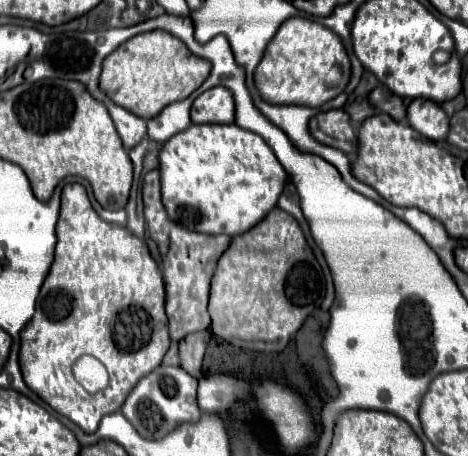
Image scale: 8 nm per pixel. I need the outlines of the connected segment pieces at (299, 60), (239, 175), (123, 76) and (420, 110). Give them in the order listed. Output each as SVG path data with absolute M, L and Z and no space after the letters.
M292 16L288 18L280 30L276 32L276 38L268 44L266 56L262 58L262 64L258 64L254 74L256 86L260 90L260 96L270 104L300 104L310 108L320 108L322 104L336 98L350 82L350 58L346 54L346 48L338 34L334 34L330 28L322 26L320 22L314 22L304 16Z
M192 124L186 132L170 138L160 152L162 200L168 216L182 226L204 234L238 236L254 228L272 208L276 208L286 180L286 170L274 156L272 148L258 134L236 124Z
M152 30L126 40L110 56L106 56L100 86L116 104L148 120L158 116L168 104L184 100L198 90L210 70L212 64L200 56L194 56L182 40L164 30Z
M416 98L408 106L408 120L414 130L434 142L442 142L448 138L450 130L450 116L438 106L434 100Z

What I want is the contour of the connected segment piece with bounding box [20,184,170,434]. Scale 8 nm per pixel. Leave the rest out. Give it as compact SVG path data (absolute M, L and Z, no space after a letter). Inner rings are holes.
M82 184L64 186L62 216L58 220L56 258L50 268L50 274L42 284L36 314L30 320L30 324L22 330L20 370L24 382L46 404L50 404L62 416L70 418L84 432L96 432L102 416L118 412L130 390L136 386L136 382L148 372L152 372L156 366L160 366L164 354L168 352L170 334L164 304L164 278L156 260L150 256L150 250L144 244L144 240L134 236L124 226L104 222L92 208L88 192ZM84 354L98 358L108 370L108 388L104 388L98 396L86 394L86 390L80 388L72 374L74 362Z

